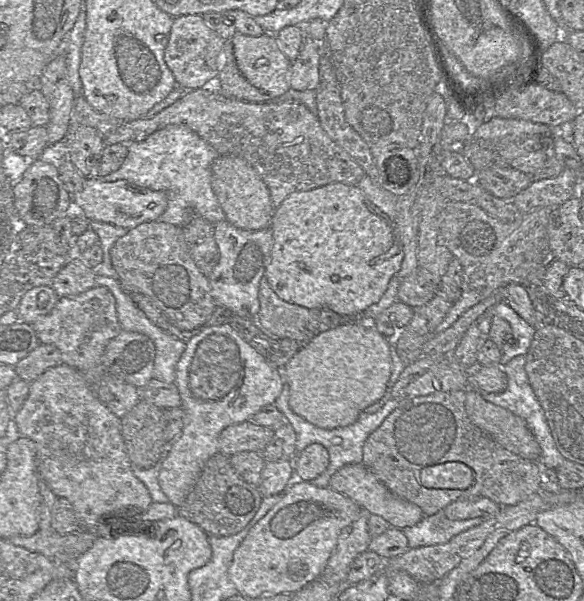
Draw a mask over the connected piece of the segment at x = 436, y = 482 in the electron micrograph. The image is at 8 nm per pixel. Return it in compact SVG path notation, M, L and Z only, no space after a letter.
M445 462L423 468L418 481L426 488L465 490L474 483L474 472L462 462Z

